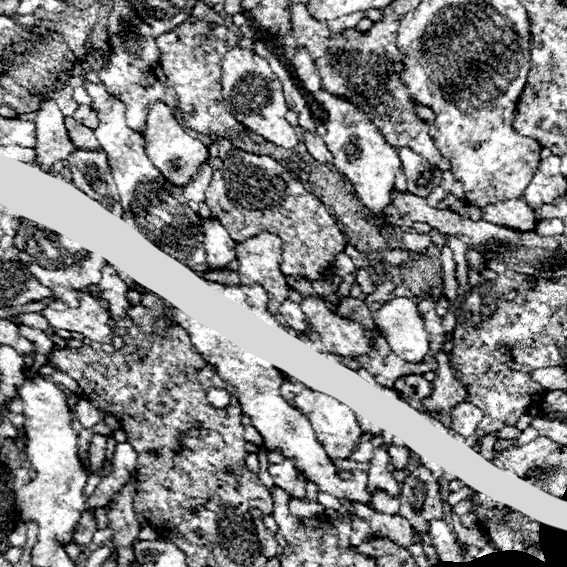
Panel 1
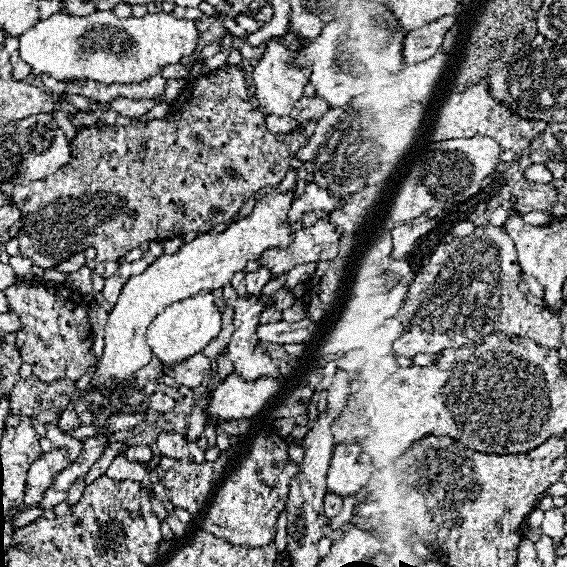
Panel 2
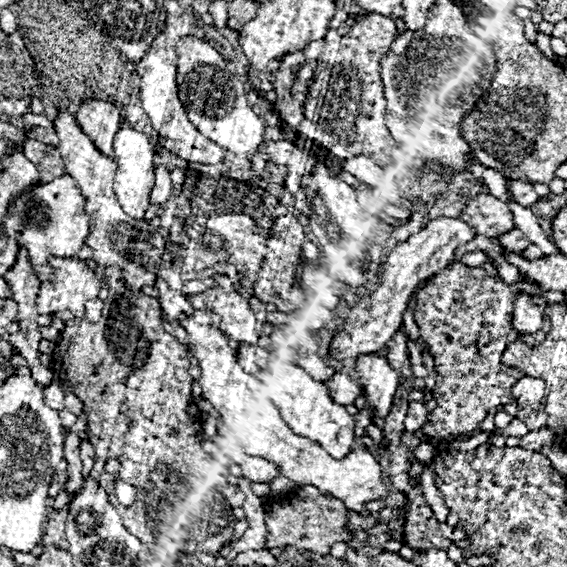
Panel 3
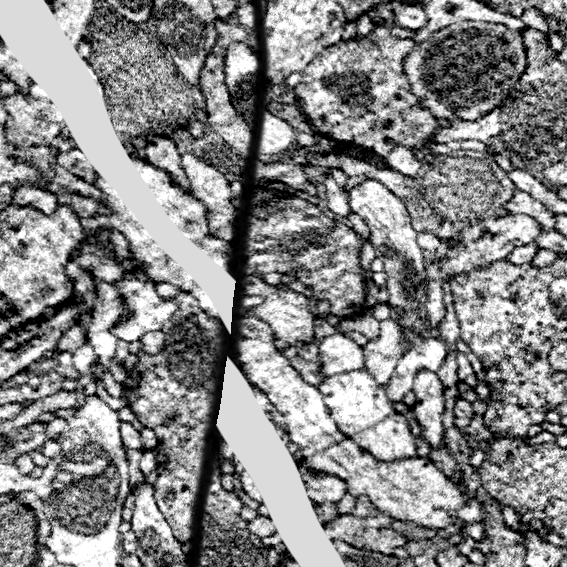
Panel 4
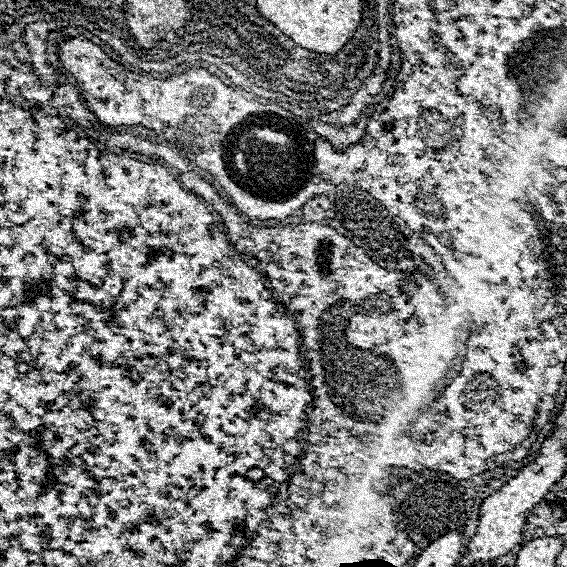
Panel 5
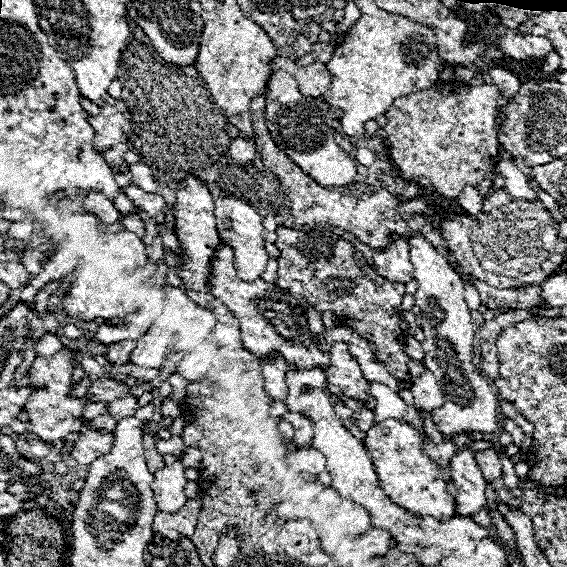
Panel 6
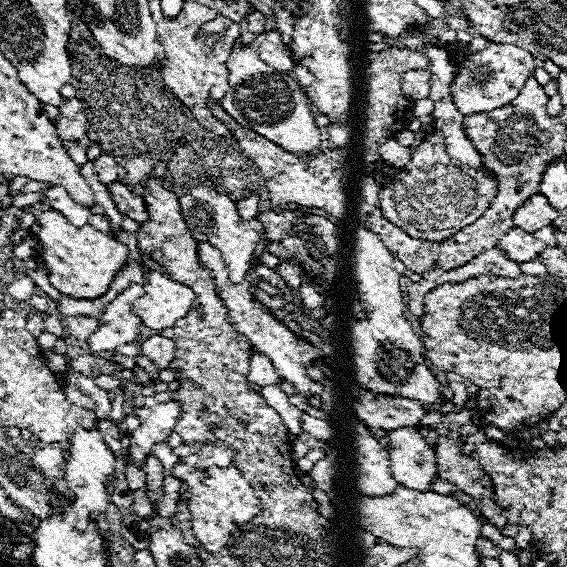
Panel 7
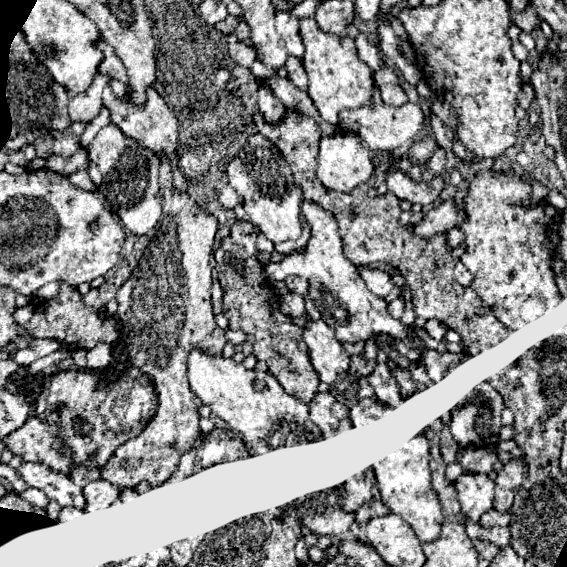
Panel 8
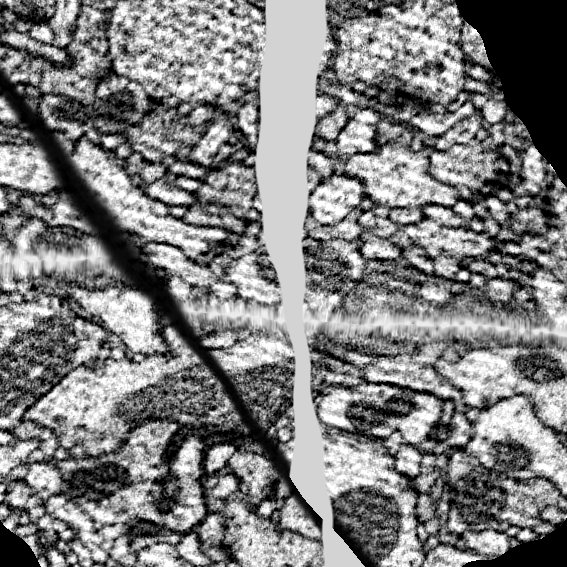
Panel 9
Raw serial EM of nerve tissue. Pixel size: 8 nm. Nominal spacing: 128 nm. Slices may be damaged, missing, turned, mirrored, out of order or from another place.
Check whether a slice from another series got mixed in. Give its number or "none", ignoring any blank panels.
5

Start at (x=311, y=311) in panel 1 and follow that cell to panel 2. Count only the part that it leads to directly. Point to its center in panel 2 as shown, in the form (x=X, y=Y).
(x=250, y=362)

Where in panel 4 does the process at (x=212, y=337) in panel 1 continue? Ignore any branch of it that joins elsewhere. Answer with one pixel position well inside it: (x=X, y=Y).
(x=415, y=490)

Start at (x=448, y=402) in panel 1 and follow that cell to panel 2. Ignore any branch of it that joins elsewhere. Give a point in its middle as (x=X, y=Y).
(x=197, y=455)

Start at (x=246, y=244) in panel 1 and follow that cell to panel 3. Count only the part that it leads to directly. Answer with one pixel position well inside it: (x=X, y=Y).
(x=239, y=322)

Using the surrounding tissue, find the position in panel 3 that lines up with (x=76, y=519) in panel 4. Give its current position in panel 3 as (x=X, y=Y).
(x=3, y=490)

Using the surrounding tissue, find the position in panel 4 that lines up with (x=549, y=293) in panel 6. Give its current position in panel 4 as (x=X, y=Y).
(x=500, y=240)

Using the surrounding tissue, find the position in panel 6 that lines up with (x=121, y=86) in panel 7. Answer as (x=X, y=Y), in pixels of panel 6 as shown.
(x=169, y=103)

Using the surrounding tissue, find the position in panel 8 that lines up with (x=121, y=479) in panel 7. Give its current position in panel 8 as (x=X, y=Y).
(x=527, y=203)

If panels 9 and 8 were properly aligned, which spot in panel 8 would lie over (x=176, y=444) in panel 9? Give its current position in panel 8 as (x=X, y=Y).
(x=113, y=386)

